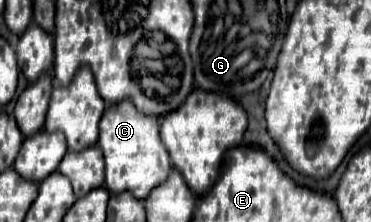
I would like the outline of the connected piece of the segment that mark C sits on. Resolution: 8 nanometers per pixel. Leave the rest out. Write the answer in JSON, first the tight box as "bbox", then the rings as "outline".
{"bbox":[97,98,171,200],"outline":[[[125,98],[103,112],[97,144],[105,154],[105,186],[109,192],[117,194],[129,190],[135,198],[143,200],[169,176],[171,160],[159,138],[159,120],[135,110],[131,98]]]}

